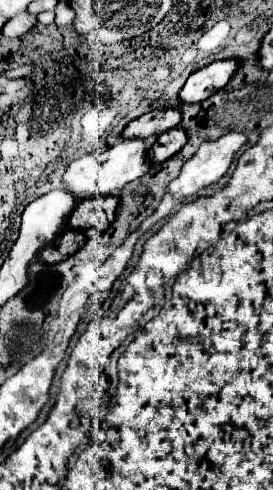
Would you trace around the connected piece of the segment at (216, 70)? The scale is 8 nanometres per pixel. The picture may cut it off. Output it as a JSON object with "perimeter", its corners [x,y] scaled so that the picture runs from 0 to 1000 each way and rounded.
{"perimeter":[[[861,118],[832,122],[795,122],[773,127],[766,135],[707,147],[685,163],[685,171],[663,184],[663,204],[670,208],[736,208],[744,200],[766,200],[832,167],[861,155],[861,147],[883,139],[883,127]]]}

